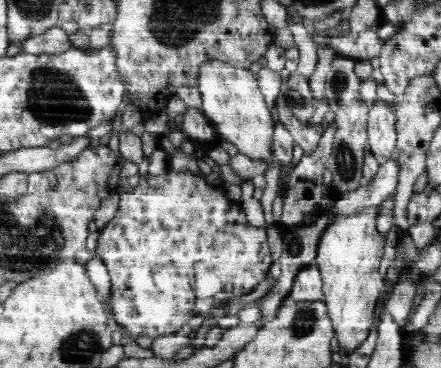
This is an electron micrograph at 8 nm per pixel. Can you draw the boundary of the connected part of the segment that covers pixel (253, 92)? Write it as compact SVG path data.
M209 54L196 65L195 86L201 96L199 109L214 126L217 138L233 142L241 153L264 158L270 148L275 124L255 76L250 68L231 65L223 58Z

